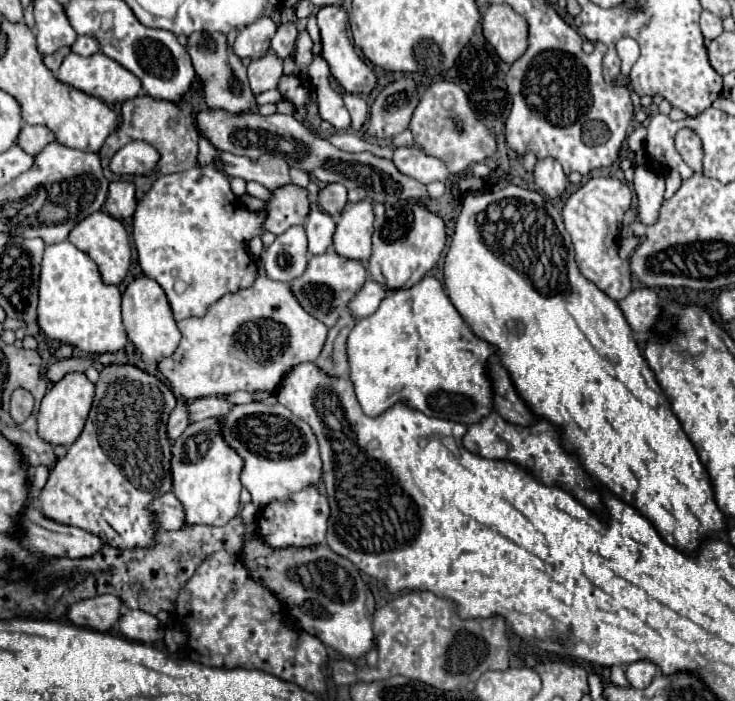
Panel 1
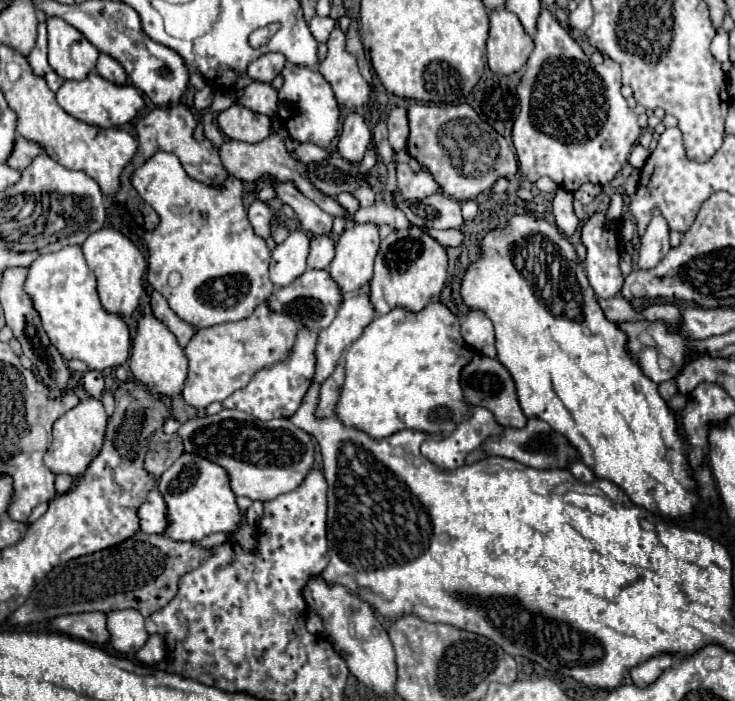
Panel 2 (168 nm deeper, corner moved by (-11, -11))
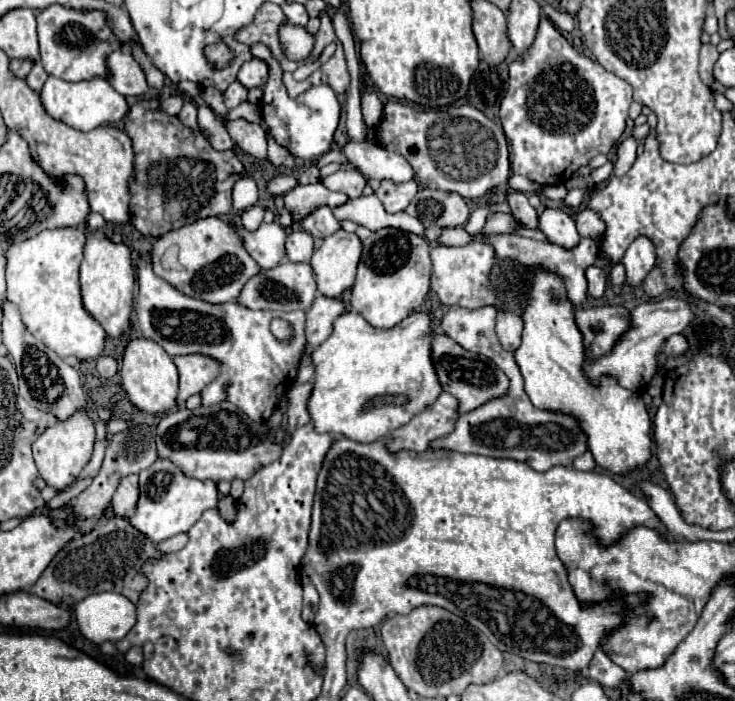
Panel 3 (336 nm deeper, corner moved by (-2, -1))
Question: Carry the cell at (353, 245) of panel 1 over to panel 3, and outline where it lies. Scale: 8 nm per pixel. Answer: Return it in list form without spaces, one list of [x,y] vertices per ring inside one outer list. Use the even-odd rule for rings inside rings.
[[[337,230],[319,242],[311,266],[317,278],[317,290],[325,296],[341,296],[355,282],[355,270],[363,244],[355,232]]]

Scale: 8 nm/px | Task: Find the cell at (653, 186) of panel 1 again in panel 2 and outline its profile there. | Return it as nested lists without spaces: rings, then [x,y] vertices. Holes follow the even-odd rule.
[[[654,212],[646,234],[640,240],[640,252],[638,252],[638,268],[640,270],[648,270],[654,268],[670,250],[670,242],[668,242],[668,226],[666,220],[662,218],[662,214]]]

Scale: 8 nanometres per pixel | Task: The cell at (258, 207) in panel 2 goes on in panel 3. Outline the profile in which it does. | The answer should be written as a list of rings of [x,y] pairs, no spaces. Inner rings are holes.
[[[259,205],[247,208],[247,210],[241,214],[241,224],[243,224],[243,228],[247,228],[247,230],[257,230],[257,228],[261,226],[261,222],[263,222],[264,213],[265,210]]]

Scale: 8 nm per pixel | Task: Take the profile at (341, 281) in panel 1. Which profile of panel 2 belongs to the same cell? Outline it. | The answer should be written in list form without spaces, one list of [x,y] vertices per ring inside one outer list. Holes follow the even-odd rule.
[[[306,270],[304,276],[298,276],[292,284],[274,290],[272,296],[268,296],[266,304],[268,304],[268,308],[272,308],[272,312],[286,314],[292,320],[296,320],[308,328],[322,330],[322,328],[328,328],[328,324],[334,320],[340,300],[342,300],[342,292],[326,270]]]

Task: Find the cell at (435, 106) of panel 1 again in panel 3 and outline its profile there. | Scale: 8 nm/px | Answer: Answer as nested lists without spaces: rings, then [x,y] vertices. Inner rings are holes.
[[[391,100],[385,104],[381,124],[377,126],[377,142],[387,150],[395,150],[403,154],[407,162],[413,166],[417,182],[421,182],[423,186],[457,192],[463,198],[471,198],[471,200],[481,198],[485,192],[489,192],[495,186],[507,184],[509,174],[511,174],[503,128],[469,104],[445,106],[441,110],[419,110],[407,102]]]

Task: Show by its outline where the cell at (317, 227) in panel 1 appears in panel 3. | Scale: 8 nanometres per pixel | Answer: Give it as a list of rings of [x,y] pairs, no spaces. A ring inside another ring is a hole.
[[[295,228],[287,236],[285,250],[287,250],[287,258],[291,262],[309,262],[315,252],[315,238],[311,238],[311,234],[307,234],[305,230]]]

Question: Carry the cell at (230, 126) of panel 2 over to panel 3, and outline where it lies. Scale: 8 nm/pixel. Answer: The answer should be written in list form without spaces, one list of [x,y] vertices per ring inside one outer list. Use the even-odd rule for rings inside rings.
[[[223,118],[223,124],[225,124],[229,136],[237,142],[237,146],[243,152],[251,154],[259,162],[265,162],[265,158],[267,158],[267,140],[265,140],[265,130],[259,124],[251,124],[243,118],[239,118],[239,120]]]

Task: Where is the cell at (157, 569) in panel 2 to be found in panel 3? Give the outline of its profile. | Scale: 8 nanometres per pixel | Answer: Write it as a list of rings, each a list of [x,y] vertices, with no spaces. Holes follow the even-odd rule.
[[[105,518],[91,530],[91,534],[79,536],[71,540],[63,550],[57,552],[55,560],[45,568],[39,576],[31,594],[49,600],[53,604],[67,604],[75,606],[83,598],[95,592],[119,592],[127,596],[133,604],[139,600],[143,590],[147,588],[149,580],[141,572],[143,564],[149,558],[163,558],[165,554],[157,550],[155,542],[151,542],[145,534],[141,534],[129,520],[125,518]],[[69,544],[71,544],[71,558],[69,558]]]

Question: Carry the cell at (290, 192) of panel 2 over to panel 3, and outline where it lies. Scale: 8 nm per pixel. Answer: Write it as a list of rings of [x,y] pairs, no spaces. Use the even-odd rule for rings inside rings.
[[[319,206],[313,212],[309,212],[305,218],[301,218],[297,222],[305,232],[309,232],[313,238],[327,238],[329,234],[333,234],[335,230],[339,230],[339,222],[335,220],[335,216],[331,214],[331,210],[327,206]]]

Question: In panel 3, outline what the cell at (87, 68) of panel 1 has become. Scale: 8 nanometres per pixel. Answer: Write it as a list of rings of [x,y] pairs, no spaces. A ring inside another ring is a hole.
[[[49,76],[45,82],[45,88],[41,90],[41,102],[43,102],[43,108],[47,110],[47,114],[51,114],[55,120],[61,120],[81,132],[89,132],[97,126],[117,122],[129,110],[125,96],[115,92],[105,78],[91,78],[91,80],[83,80],[83,82],[65,82],[61,78]]]

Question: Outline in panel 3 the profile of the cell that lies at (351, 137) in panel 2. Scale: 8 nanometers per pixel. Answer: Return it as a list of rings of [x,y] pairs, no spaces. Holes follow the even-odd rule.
[[[349,140],[343,152],[347,160],[351,160],[357,166],[357,170],[369,178],[377,178],[377,180],[389,178],[393,182],[405,182],[415,176],[411,164],[399,152],[389,152],[375,142],[361,144]]]

